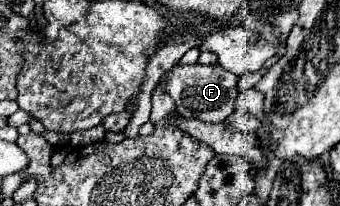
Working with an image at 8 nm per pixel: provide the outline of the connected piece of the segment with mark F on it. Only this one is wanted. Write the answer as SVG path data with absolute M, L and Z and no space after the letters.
M177 64L171 68L171 72L167 76L165 90L173 96L177 112L181 116L197 118L203 122L223 122L225 118L229 118L235 110L235 98L239 94L237 76L233 72L221 68L219 64L213 64L213 66Z

